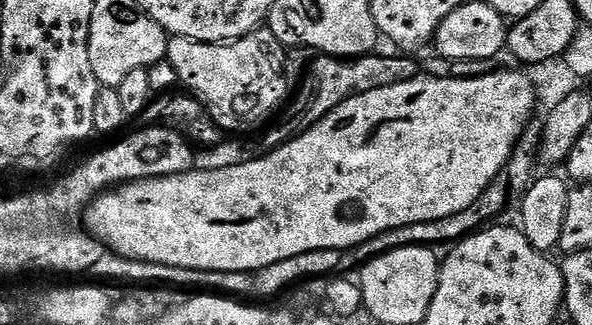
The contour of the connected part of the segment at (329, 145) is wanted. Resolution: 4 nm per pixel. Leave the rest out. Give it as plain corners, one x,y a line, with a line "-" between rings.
497,70
484,73
481,76
462,75
450,77
417,74
412,80
403,80
394,86
382,86
381,88
375,88
369,92
363,92
357,96
350,97
346,102
342,102
337,108
326,113
317,124
307,125
292,140
288,140
284,144
277,144
271,150
268,150
270,152
266,153
265,156
264,154
257,155
256,159
243,162
242,165
228,166
226,169
198,169
193,167
191,172
183,172
182,174
174,174
173,176
159,176
158,178
150,178
149,180
133,180
131,184
113,186
101,192
99,196
91,201
90,210
92,208
92,213
88,216
88,225
86,225
86,228
91,235
95,236
101,244
111,249
115,255
124,256
127,260
141,260
147,264
161,264
162,266
170,266
171,268
185,268
186,270
198,270
199,272
257,272
266,266
274,266
274,262
289,260
298,254
310,254
314,250
334,250
335,252
343,253
345,250
356,248
368,239
372,239
376,235
380,235
392,228
410,226
412,223
434,222
435,219
448,218
473,206
474,202
477,202
478,198
482,197
486,188
498,178
500,172
505,171
507,162
511,158
511,154
519,142
520,136
523,134
524,129
528,127
529,121
537,111
535,108
538,108
537,90
531,77
524,72
504,72
504,70

